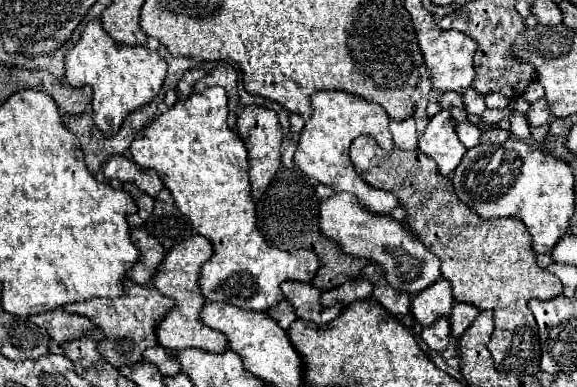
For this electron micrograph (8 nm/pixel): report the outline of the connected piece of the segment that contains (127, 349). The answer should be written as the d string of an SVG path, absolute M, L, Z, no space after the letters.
M126 280L126 294L114 298L114 300L86 300L78 304L64 304L62 310L86 316L100 328L104 334L104 340L98 342L98 354L108 360L114 368L120 368L124 364L140 362L146 348L156 346L156 324L174 308L174 302L166 296L162 296L154 286L140 286L132 280Z

